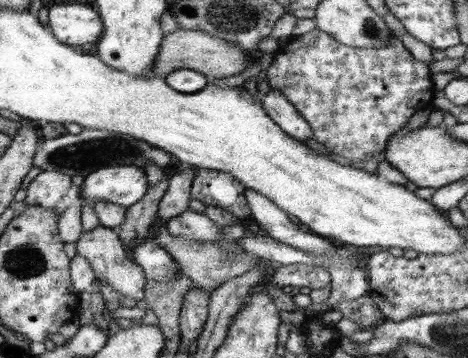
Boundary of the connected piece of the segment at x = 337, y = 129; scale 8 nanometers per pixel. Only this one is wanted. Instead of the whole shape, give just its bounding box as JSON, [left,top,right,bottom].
[265,28,434,160]

